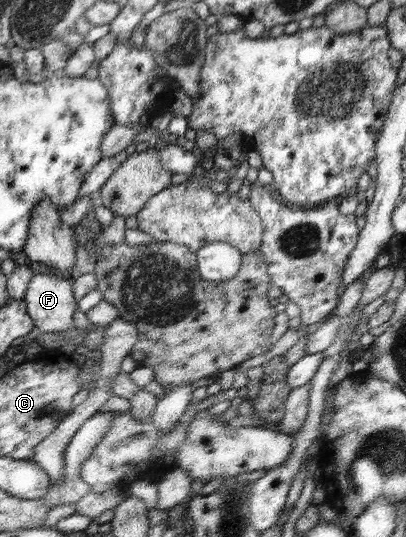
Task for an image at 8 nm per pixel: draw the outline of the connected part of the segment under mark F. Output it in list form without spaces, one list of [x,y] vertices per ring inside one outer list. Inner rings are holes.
[[[32,274],[24,301],[29,316],[42,332],[64,332],[74,326],[77,304],[71,282],[58,275]]]

